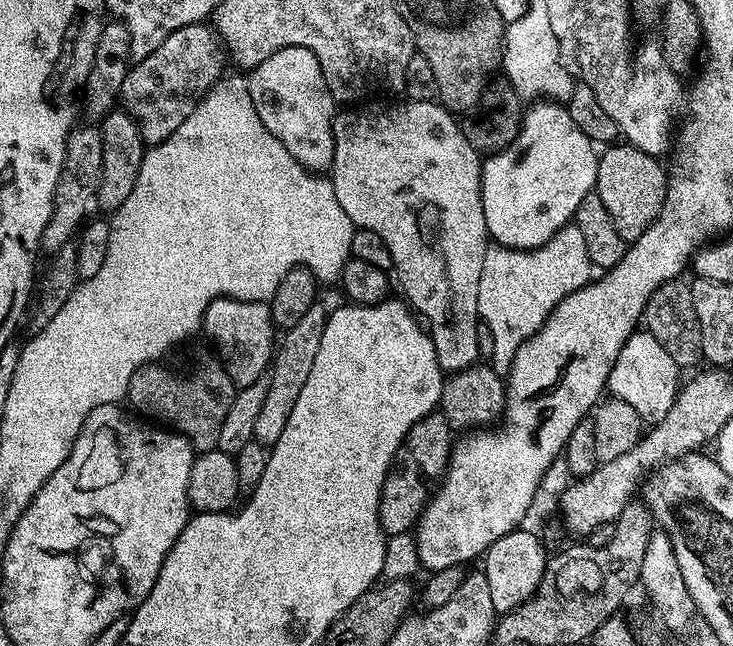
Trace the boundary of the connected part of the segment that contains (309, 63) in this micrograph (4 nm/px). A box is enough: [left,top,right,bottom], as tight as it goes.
[247,46,337,174]

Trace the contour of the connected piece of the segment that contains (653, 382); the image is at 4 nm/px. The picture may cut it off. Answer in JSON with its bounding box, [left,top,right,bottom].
[607,330,681,422]

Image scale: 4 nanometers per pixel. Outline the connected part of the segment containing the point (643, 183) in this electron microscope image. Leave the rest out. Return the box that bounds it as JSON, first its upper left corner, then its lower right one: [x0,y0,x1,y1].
[595,144,668,224]

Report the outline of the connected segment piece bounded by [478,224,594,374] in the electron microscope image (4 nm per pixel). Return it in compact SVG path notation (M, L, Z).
M571 224L568 225L565 228L561 228L558 234L555 235L554 238L550 240L548 243L544 243L542 247L536 248L536 294L530 294L528 298L526 298L526 294L520 294L522 290L518 290L518 286L512 286L512 288L506 288L506 290L498 290L498 294L492 290L492 288L486 288L486 282L484 282L484 286L479 286L479 294L478 294L478 306L479 306L479 312L484 312L484 316L490 320L490 324L492 324L492 328L494 328L494 331L490 334L490 342L492 342L492 359L490 359L490 364L493 366L494 369L497 370L497 372L504 374L507 373L508 369L512 367L513 358L517 354L517 350L521 348L521 346L527 341L530 337L533 336L536 332L543 327L545 322L547 321L547 318L549 315L551 315L553 309L556 308L558 303L562 301L564 297L568 297L571 293L575 292L576 290L580 288L584 288L585 285L587 285L594 274L594 265L592 263L592 260L589 258L588 252L586 252L586 242L584 235L582 235L582 232L580 228L577 228L576 225Z

